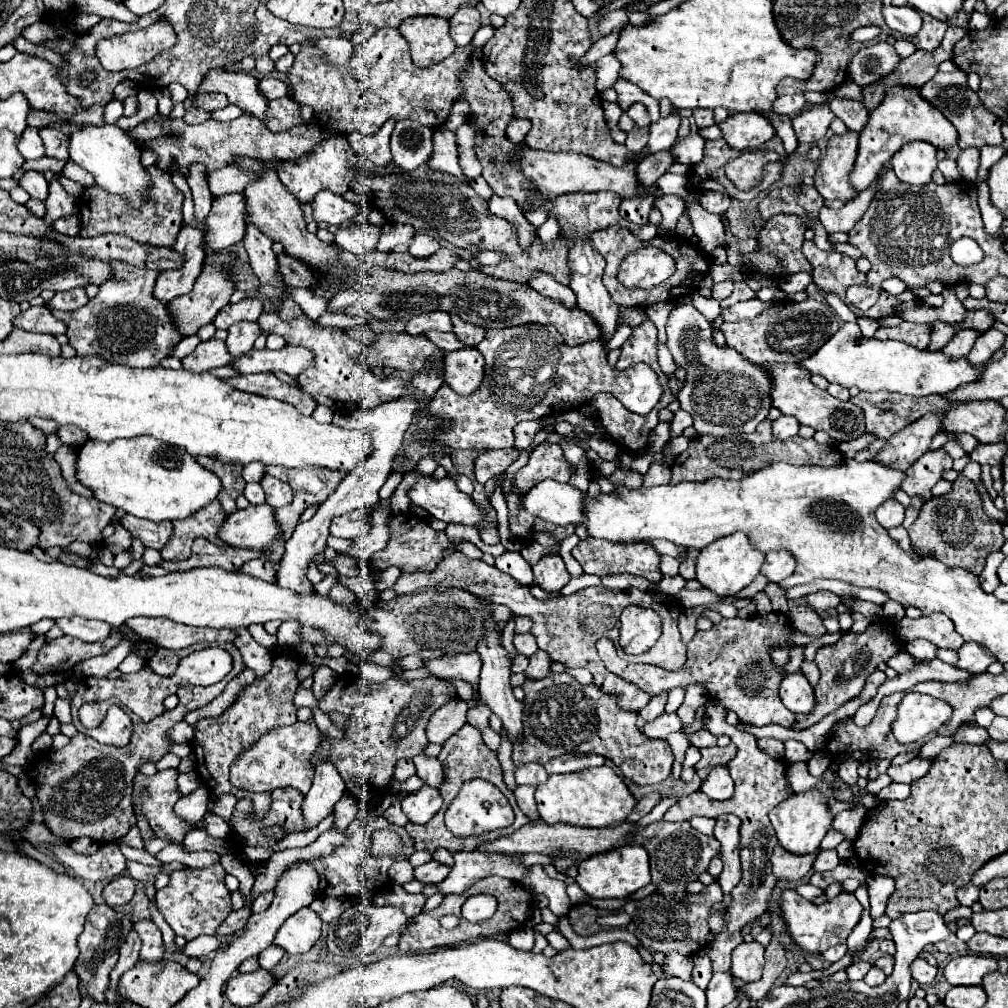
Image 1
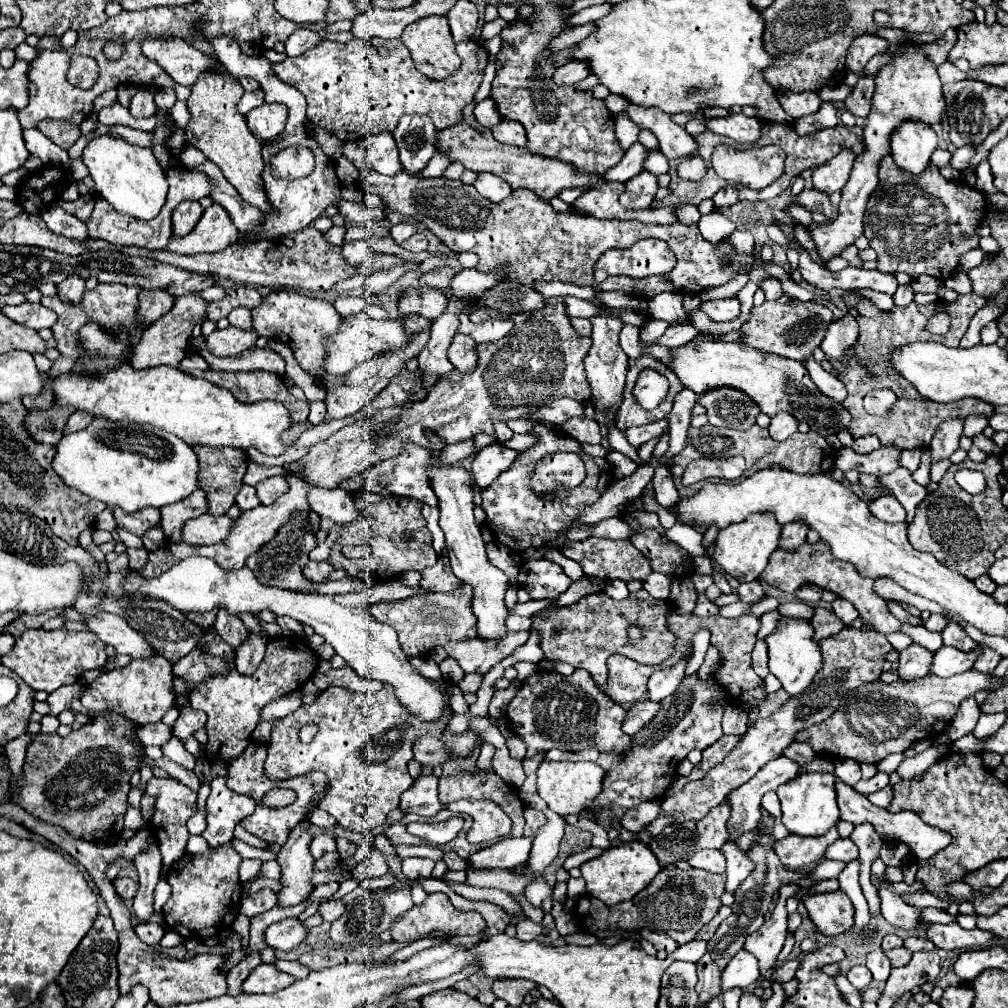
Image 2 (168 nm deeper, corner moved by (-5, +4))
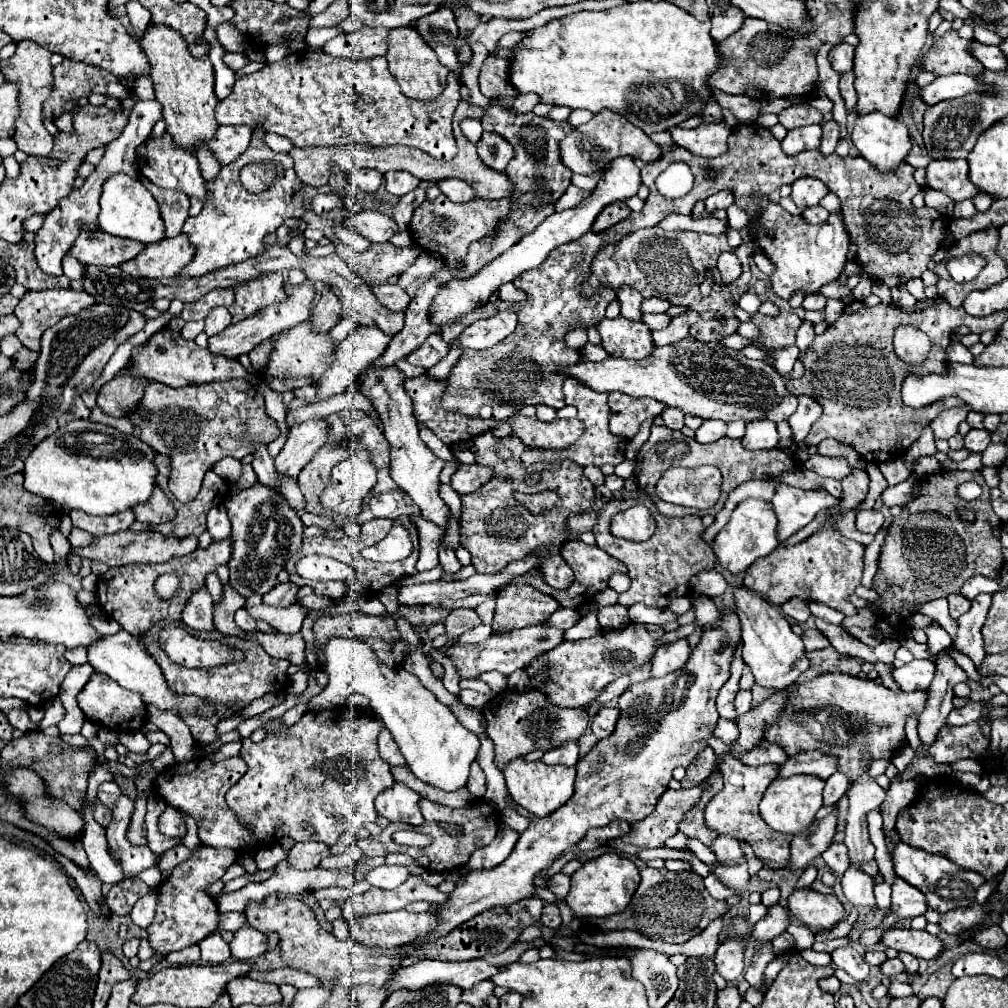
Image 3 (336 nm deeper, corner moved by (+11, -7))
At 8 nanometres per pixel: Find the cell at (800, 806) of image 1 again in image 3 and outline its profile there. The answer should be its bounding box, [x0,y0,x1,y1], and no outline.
[760,776,824,834]

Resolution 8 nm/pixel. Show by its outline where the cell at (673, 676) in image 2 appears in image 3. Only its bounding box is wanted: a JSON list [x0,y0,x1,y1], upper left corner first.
[652,638,692,678]

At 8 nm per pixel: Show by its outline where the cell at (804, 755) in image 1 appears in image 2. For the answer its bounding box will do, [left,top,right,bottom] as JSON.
[796,669,1004,763]

